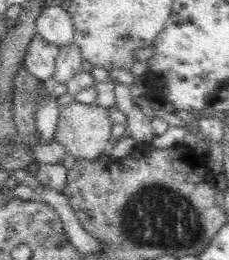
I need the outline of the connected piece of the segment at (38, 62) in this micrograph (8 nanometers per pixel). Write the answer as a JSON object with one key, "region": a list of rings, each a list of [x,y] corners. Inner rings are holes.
{"region":[[[36,34],[27,47],[22,63],[34,77],[48,81],[53,77],[58,49],[57,45],[47,42],[43,37]]]}

